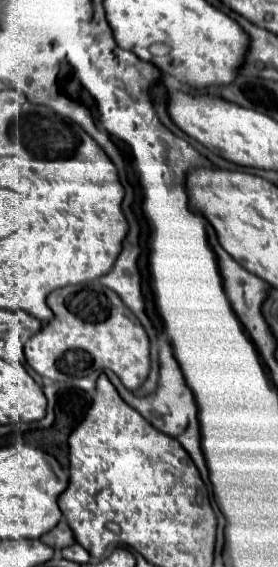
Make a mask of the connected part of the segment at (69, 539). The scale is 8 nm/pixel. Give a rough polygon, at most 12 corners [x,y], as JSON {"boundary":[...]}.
{"boundary":[[62,519],[50,533],[40,537],[60,551],[76,543],[72,529]]}

